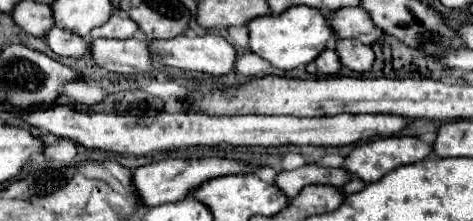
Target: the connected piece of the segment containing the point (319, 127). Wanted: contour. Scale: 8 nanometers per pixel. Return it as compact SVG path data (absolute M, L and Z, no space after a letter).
M57 104L55 108L29 112L23 120L55 136L73 140L85 148L99 148L119 154L145 156L161 150L177 150L187 146L281 146L281 144L313 144L313 146L347 146L371 136L393 136L405 128L405 118L399 116L379 116L379 114L339 114L339 116L319 116L319 118L297 118L297 116L207 116L207 114L105 114L105 112L75 112L69 106Z

